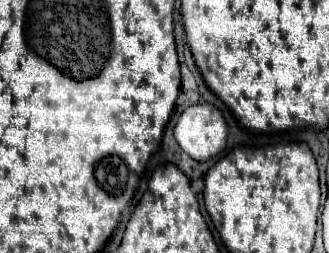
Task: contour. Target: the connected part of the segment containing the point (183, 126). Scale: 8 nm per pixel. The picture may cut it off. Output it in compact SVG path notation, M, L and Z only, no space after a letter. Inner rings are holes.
M207 102L189 106L175 126L175 140L193 160L205 162L217 156L227 144L225 118Z

